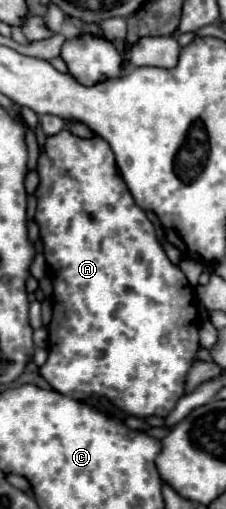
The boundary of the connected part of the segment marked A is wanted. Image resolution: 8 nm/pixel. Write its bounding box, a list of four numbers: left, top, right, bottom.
[35,130,199,418]

